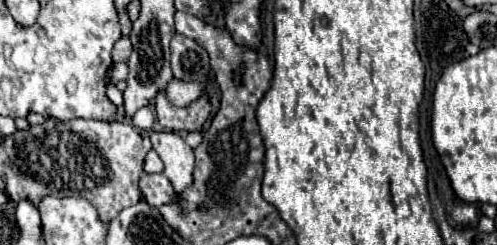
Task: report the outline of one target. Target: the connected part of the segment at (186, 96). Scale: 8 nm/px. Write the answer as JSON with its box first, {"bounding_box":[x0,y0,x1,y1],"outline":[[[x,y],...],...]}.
{"bounding_box":[166,79,204,107],"outline":[[[172,79],[168,89],[166,89],[166,97],[170,99],[170,103],[182,107],[182,105],[188,105],[190,101],[196,101],[204,91],[204,85],[200,83],[186,83],[186,81],[178,81],[178,79]]]}

